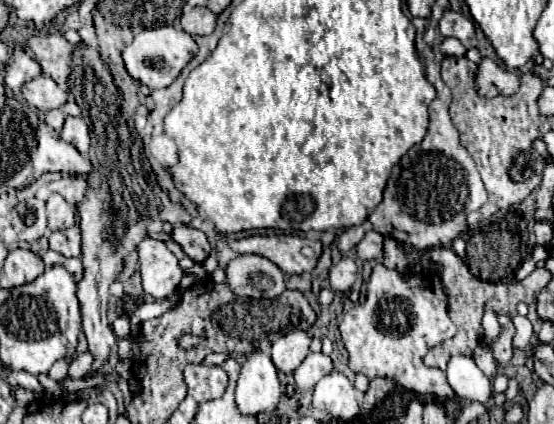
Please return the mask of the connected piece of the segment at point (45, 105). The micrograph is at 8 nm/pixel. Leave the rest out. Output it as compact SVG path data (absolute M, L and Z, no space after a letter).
M39 75L33 81L29 81L27 85L23 85L21 95L23 99L27 99L29 105L37 107L39 111L59 109L69 99L67 91L63 91L51 77L45 77L45 75Z

